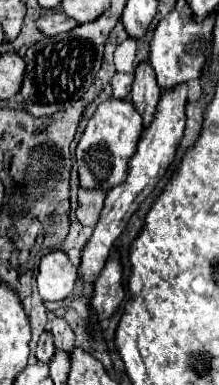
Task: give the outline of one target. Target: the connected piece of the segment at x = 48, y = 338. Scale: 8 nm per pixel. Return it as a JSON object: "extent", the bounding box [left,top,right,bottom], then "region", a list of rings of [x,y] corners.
{"extent":[35,333,55,363],"region":[[[43,333],[37,341],[37,351],[35,351],[35,357],[37,361],[41,363],[49,363],[51,357],[55,353],[55,347],[53,347],[53,335],[51,333]]]}

